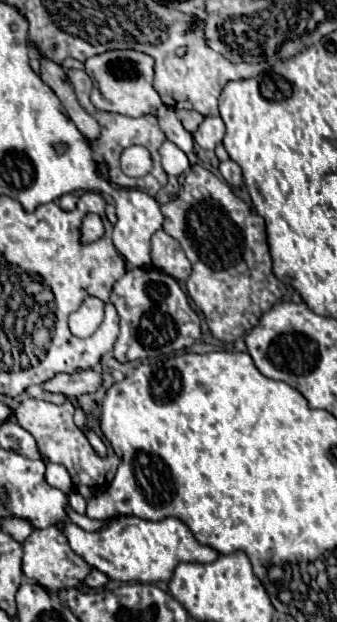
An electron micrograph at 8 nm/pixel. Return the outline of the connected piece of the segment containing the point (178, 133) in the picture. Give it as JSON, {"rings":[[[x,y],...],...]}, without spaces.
{"rings":[[[160,106],[158,114],[156,114],[162,132],[166,134],[166,138],[170,142],[174,142],[180,150],[184,150],[186,154],[194,152],[194,136],[180,124],[180,120],[176,118],[176,112],[168,106]]]}

